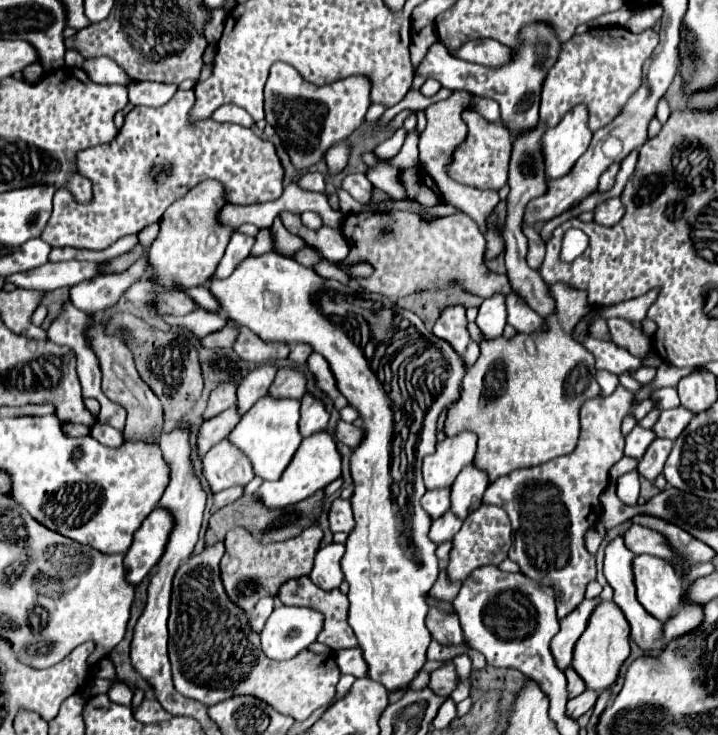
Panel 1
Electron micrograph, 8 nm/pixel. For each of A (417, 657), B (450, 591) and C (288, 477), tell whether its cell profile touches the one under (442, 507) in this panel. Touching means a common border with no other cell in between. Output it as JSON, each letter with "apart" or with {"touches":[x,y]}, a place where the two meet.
{"A":{"touches":[423,508]},"B":"apart","C":"apart"}

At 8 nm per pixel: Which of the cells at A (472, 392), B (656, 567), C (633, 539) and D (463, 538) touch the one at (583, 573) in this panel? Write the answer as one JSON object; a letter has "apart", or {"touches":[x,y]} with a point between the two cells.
{"A":{"touches":[557,456]},"B":"apart","C":"apart","D":{"touches":[509,521]}}

